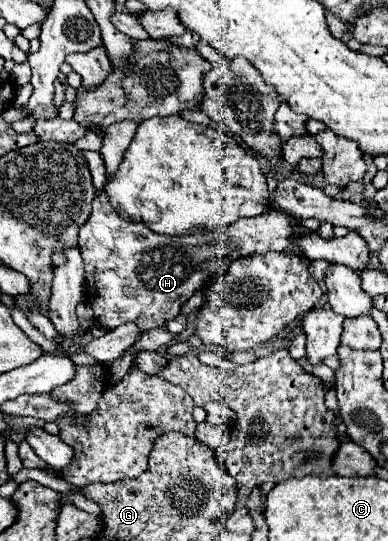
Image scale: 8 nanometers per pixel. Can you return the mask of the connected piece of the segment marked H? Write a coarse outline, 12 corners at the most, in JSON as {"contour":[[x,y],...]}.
{"contour":[[100,191],[80,227],[104,329],[164,327],[230,261],[288,245],[282,211],[188,237],[124,221]]}

